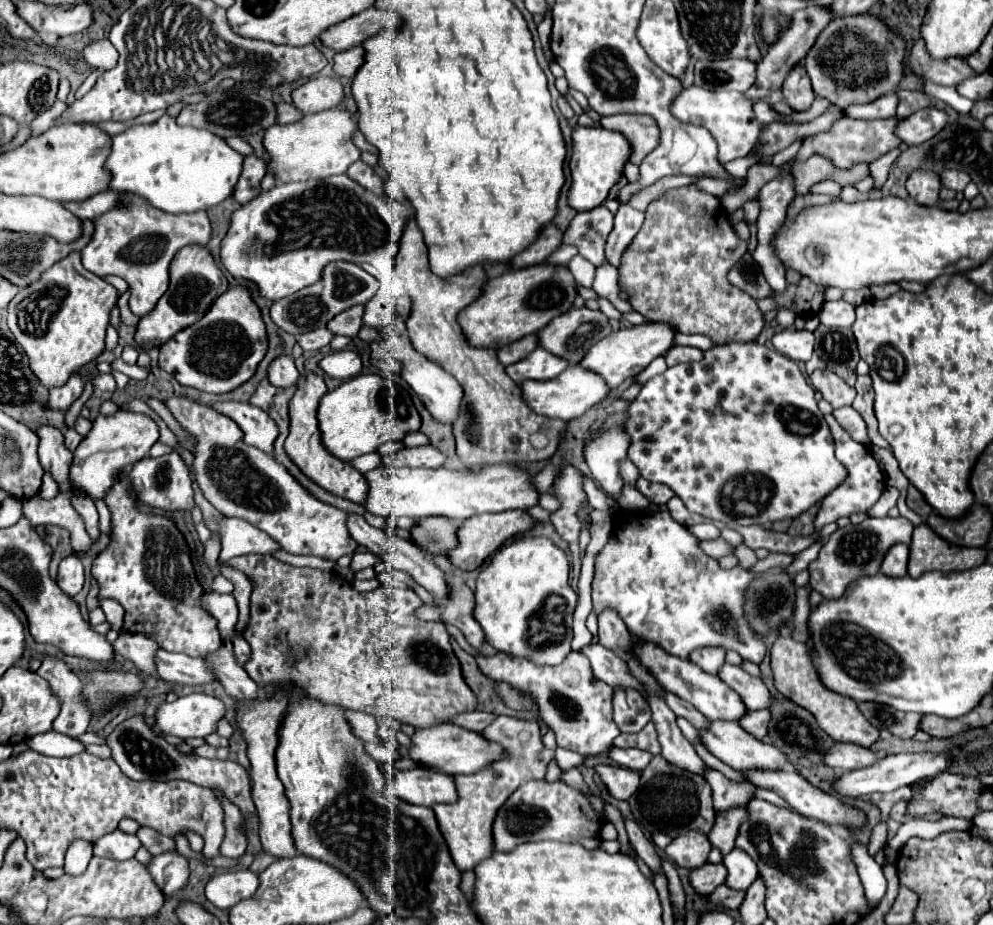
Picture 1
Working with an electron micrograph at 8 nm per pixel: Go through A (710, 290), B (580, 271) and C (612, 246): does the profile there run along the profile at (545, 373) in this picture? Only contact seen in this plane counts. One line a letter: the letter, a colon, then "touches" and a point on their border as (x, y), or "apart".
A: apart
B: apart
C: apart

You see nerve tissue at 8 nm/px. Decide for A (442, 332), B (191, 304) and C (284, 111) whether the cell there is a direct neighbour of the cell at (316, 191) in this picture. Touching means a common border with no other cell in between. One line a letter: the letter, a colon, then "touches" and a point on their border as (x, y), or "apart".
A: touches (402, 231)
B: touches (220, 266)
C: apart

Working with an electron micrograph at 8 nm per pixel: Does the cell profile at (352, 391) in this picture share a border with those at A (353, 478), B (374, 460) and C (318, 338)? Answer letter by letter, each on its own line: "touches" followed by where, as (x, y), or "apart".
A: touches (320, 436)
B: touches (362, 455)
C: apart

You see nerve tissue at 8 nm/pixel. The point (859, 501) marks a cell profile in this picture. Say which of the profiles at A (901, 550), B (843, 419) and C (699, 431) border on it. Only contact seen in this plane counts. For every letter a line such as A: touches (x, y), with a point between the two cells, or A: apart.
A: apart
B: touches (847, 431)
C: touches (835, 457)

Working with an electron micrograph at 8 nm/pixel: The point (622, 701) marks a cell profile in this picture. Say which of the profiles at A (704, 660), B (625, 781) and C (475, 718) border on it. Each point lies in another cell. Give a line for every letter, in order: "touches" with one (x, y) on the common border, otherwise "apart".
A: apart
B: apart
C: apart

